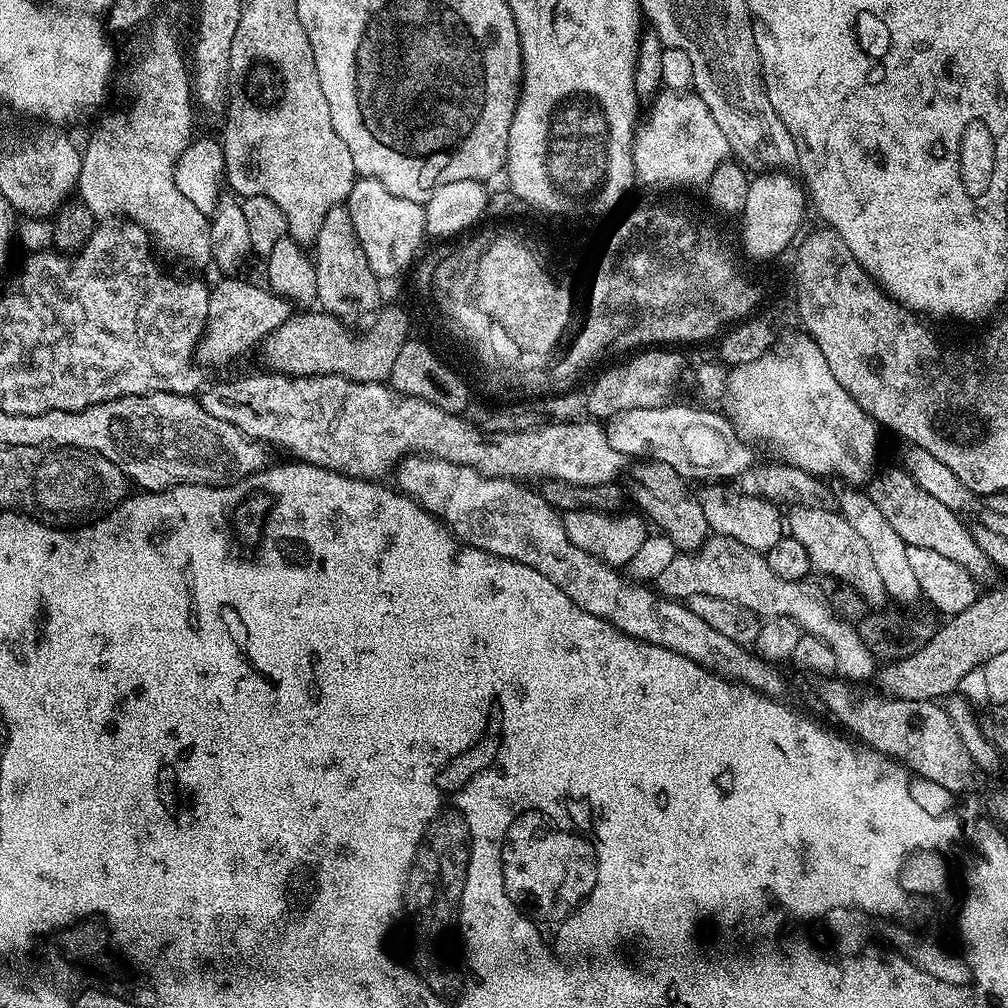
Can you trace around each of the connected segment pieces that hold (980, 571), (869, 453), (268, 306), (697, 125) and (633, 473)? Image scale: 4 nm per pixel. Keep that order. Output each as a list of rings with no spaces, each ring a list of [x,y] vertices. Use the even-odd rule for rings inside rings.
[[[894,468],[879,476],[877,475],[869,483],[866,493],[907,547],[935,550],[950,561],[958,562],[978,580],[982,580],[988,570],[991,571],[992,565],[988,556],[972,540],[967,523],[963,520],[961,522],[957,511],[948,508],[936,497],[920,488],[905,469]]]
[[[807,334],[799,335],[792,336],[789,340],[781,339],[772,351],[762,358],[737,364],[728,372],[727,419],[741,438],[748,442],[757,440],[760,444],[777,448],[789,465],[817,478],[841,476],[840,480],[849,485],[863,485],[874,476],[872,467],[876,464],[876,447],[880,444],[881,429],[868,412],[862,410],[862,406],[858,406],[854,397],[840,385],[838,378],[830,370],[830,362],[826,362],[826,354],[812,337]]]
[[[224,279],[220,284],[220,292],[211,293],[208,327],[204,329],[198,345],[199,359],[205,365],[228,364],[238,359],[243,352],[250,351],[255,344],[257,347],[267,336],[274,334],[274,330],[278,330],[278,326],[282,326],[294,314],[293,301],[279,296],[267,286],[259,288],[248,280]]]
[[[695,91],[656,92],[648,108],[648,117],[641,119],[632,138],[632,171],[644,184],[707,185],[719,164],[729,159],[726,134],[722,134],[714,114]]]
[[[665,460],[646,462],[632,467],[624,483],[627,495],[636,502],[638,509],[659,533],[667,536],[677,551],[684,554],[700,552],[709,541],[710,518],[702,511],[699,497],[690,490],[687,479],[668,465]]]

